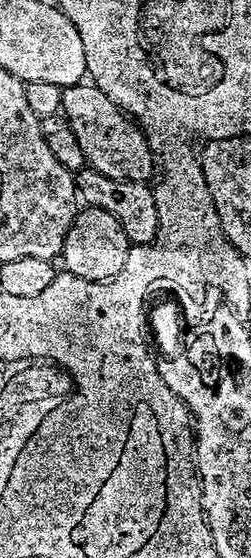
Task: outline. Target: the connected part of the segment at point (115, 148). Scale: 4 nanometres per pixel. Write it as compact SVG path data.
M80 82L62 89L61 114L73 126L73 135L81 145L87 164L109 178L150 181L157 172L157 157L145 134L132 117L116 106L96 84Z

